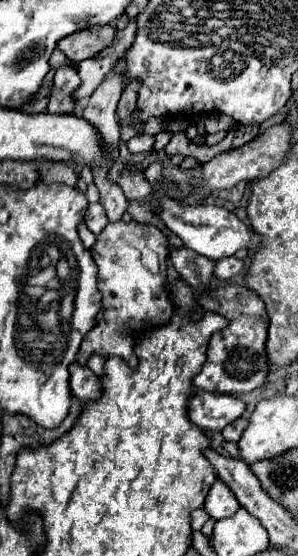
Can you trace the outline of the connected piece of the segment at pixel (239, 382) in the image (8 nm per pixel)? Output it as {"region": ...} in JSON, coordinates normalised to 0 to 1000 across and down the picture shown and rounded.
{"region":[[[755,513],[674,527],[668,545],[674,556],[762,570],[768,588],[715,599],[695,624],[695,649],[674,660],[674,671],[648,682],[648,692],[701,707],[768,710],[809,710],[889,692],[903,682],[903,642],[889,635],[903,567],[889,545],[862,538],[862,527],[842,527],[842,520],[815,513]]]}

